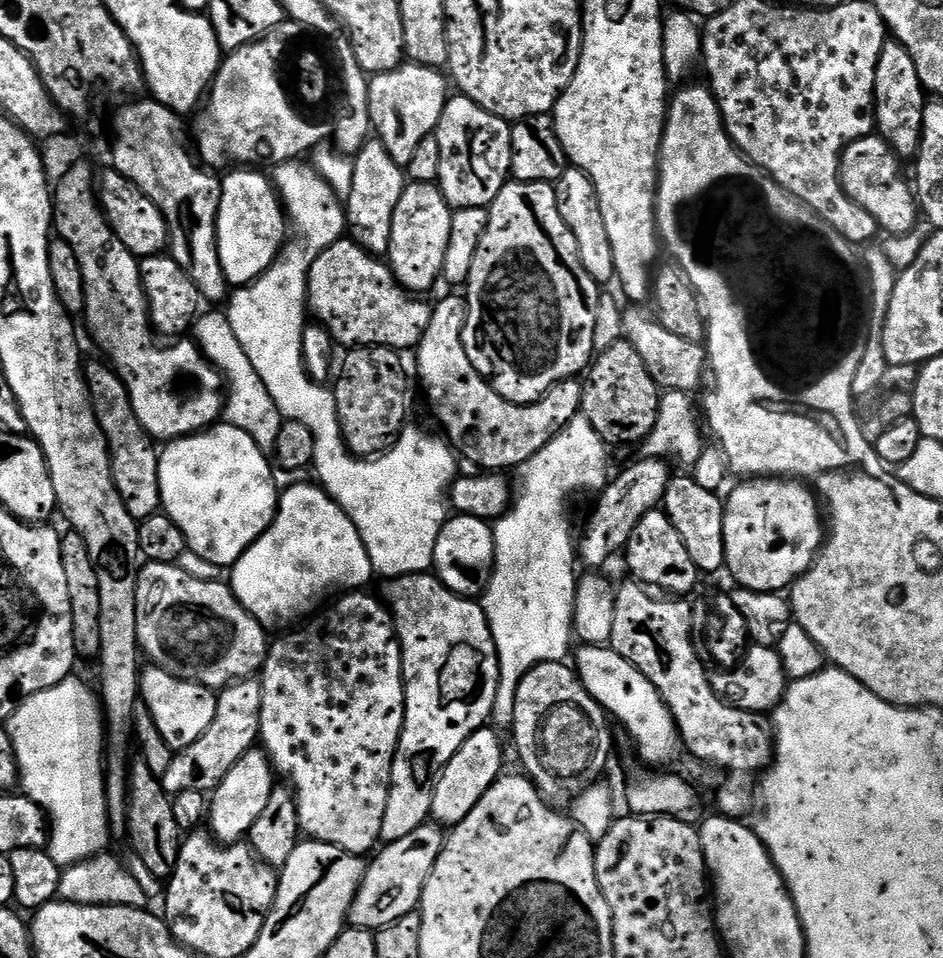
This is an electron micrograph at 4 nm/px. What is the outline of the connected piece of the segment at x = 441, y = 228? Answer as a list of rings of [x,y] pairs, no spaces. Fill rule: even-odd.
[[[409,183],[394,210],[394,226],[390,226],[390,246],[386,263],[402,287],[413,294],[428,294],[441,279],[446,262],[446,246],[450,243],[452,207],[436,184]]]

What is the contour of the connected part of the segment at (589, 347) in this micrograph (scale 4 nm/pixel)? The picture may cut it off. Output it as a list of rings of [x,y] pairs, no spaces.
[[[515,178],[509,179],[508,183],[502,186],[498,198],[494,198],[494,202],[488,208],[486,234],[482,234],[482,242],[478,242],[478,254],[474,254],[474,266],[470,266],[466,285],[468,317],[466,326],[462,330],[466,358],[470,358],[474,370],[478,370],[478,374],[482,374],[495,392],[502,394],[502,398],[515,404],[534,404],[537,400],[541,400],[558,382],[579,377],[591,365],[594,359],[594,322],[598,322],[598,302],[601,295],[601,285],[596,284],[594,278],[590,278],[590,274],[586,274],[586,266],[582,266],[582,258],[578,254],[578,242],[574,242],[574,234],[570,234],[570,226],[566,226],[566,222],[562,222],[562,214],[558,212],[555,187],[542,182],[522,182]]]

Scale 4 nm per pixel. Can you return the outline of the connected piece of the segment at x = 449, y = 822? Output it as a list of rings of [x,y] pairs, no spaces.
[[[492,726],[474,730],[474,734],[470,734],[470,738],[462,742],[462,746],[458,746],[454,758],[446,762],[446,766],[436,777],[434,786],[431,819],[435,823],[450,830],[458,822],[462,822],[462,818],[466,818],[466,814],[470,814],[470,810],[478,806],[482,794],[486,794],[486,790],[490,790],[490,786],[494,786],[494,782],[500,779],[505,768],[504,744],[499,735],[501,733]]]

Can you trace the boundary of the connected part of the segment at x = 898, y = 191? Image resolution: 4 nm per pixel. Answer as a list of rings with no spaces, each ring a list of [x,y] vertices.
[[[873,134],[850,142],[840,155],[840,184],[850,199],[870,218],[874,218],[881,229],[904,236],[918,220],[918,201],[913,185],[904,177],[901,157],[886,143],[883,136]]]

